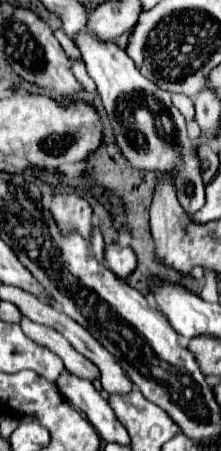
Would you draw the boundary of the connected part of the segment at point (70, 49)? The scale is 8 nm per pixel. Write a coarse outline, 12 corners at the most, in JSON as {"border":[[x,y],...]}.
{"border":[[58,29],[56,39],[72,59],[82,56],[73,42]]}

